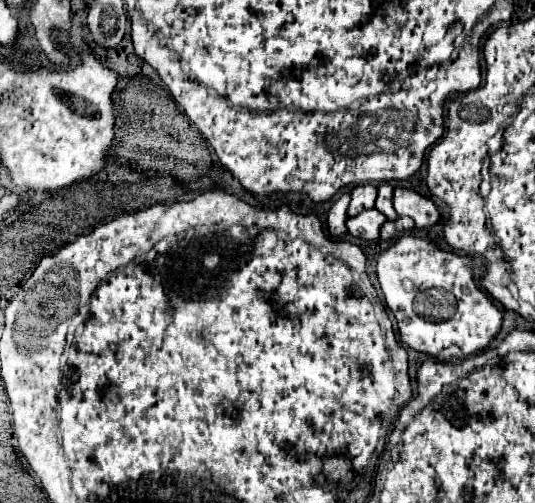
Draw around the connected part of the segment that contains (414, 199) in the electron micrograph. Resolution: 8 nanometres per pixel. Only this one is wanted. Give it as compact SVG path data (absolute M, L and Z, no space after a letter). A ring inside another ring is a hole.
M394 188L392 204L394 204L394 210L398 212L398 216L410 216L418 228L434 226L440 220L440 214L438 214L438 208L434 206L434 202L420 196L414 190Z

